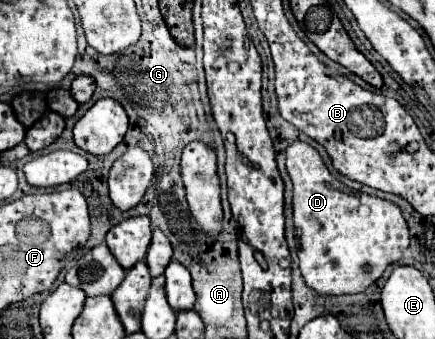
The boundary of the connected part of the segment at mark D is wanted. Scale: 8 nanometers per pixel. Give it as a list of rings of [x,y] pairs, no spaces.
[[[292,143],[286,149],[286,167],[294,183],[294,225],[300,231],[300,271],[310,289],[318,295],[350,295],[362,293],[372,283],[376,283],[388,265],[402,259],[408,247],[408,227],[402,211],[384,199],[366,193],[344,193],[344,185],[326,169],[320,153],[306,143]]]

